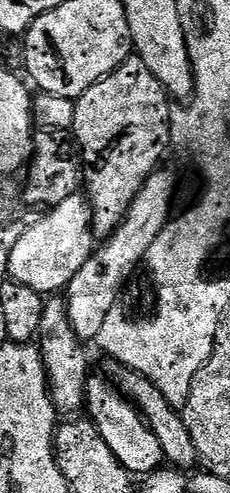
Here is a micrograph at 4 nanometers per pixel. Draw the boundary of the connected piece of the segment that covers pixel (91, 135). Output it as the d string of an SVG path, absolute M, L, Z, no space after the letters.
M129 56L114 72L75 99L75 104L71 131L84 164L83 185L92 207L92 233L109 236L124 221L144 181L170 150L170 95L144 61Z

